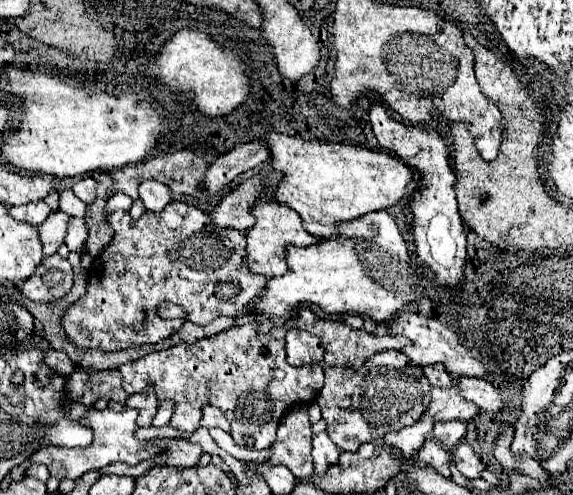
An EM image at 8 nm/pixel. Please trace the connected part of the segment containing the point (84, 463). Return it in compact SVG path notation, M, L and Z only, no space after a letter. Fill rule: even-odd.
M125 407L123 411L113 411L113 409L103 409L103 411L97 411L97 409L91 409L83 419L81 423L91 427L93 429L93 443L85 449L67 449L67 447L41 447L33 457L31 461L33 463L43 463L49 473L57 479L63 479L63 477L69 477L69 479L79 479L83 473L91 471L91 469L103 469L107 465L113 465L113 463L127 463L127 465L137 465L149 457L155 457L161 453L161 447L157 445L159 439L149 439L149 441L141 441L135 431L139 429L137 423L135 423L135 417L137 417L137 409L129 409Z

